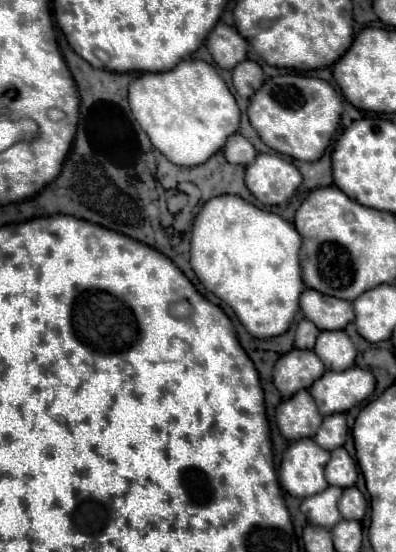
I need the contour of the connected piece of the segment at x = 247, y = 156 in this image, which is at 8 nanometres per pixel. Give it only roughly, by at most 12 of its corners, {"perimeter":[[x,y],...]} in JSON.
{"perimeter":[[241,134],[229,136],[227,162],[249,166],[257,152]]}

